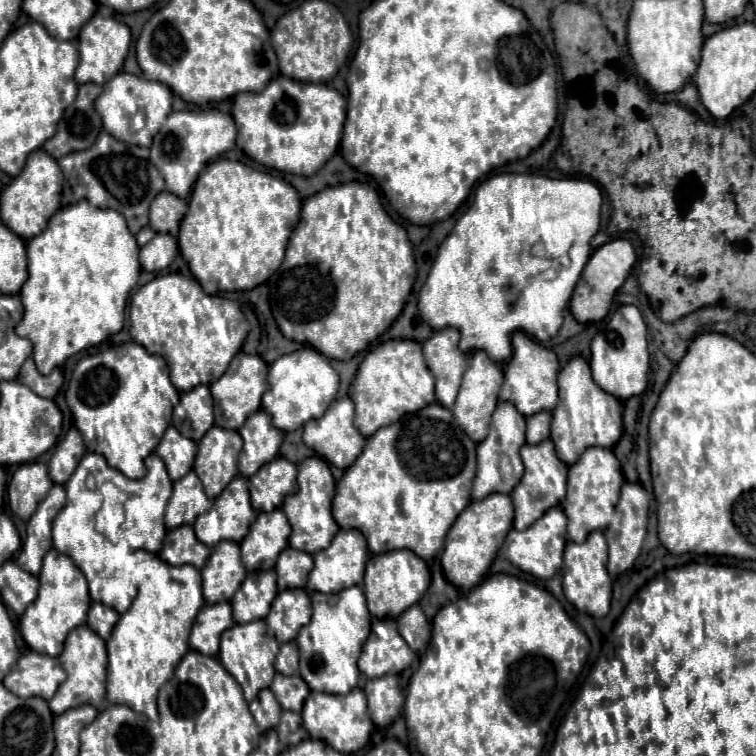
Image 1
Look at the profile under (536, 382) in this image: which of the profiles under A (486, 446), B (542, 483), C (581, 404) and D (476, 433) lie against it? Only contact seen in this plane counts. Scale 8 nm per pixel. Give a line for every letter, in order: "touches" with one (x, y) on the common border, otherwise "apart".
A: touches (514, 407)
B: apart
C: touches (557, 389)
D: touches (501, 384)

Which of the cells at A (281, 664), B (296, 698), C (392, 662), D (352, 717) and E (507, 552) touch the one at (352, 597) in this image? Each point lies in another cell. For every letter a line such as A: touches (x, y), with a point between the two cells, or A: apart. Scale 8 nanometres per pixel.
A: touches (298, 656)
B: touches (305, 682)
C: touches (361, 647)
D: touches (335, 693)
E: apart

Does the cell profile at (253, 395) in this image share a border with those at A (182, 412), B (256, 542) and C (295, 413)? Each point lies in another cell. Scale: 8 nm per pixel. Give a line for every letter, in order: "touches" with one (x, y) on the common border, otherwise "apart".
A: touches (213, 403)
B: apart
C: touches (267, 386)

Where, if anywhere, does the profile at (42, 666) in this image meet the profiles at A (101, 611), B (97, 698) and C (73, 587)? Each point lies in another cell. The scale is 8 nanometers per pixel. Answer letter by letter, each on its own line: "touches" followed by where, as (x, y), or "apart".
A: apart
B: touches (63, 681)
C: touches (42, 653)

